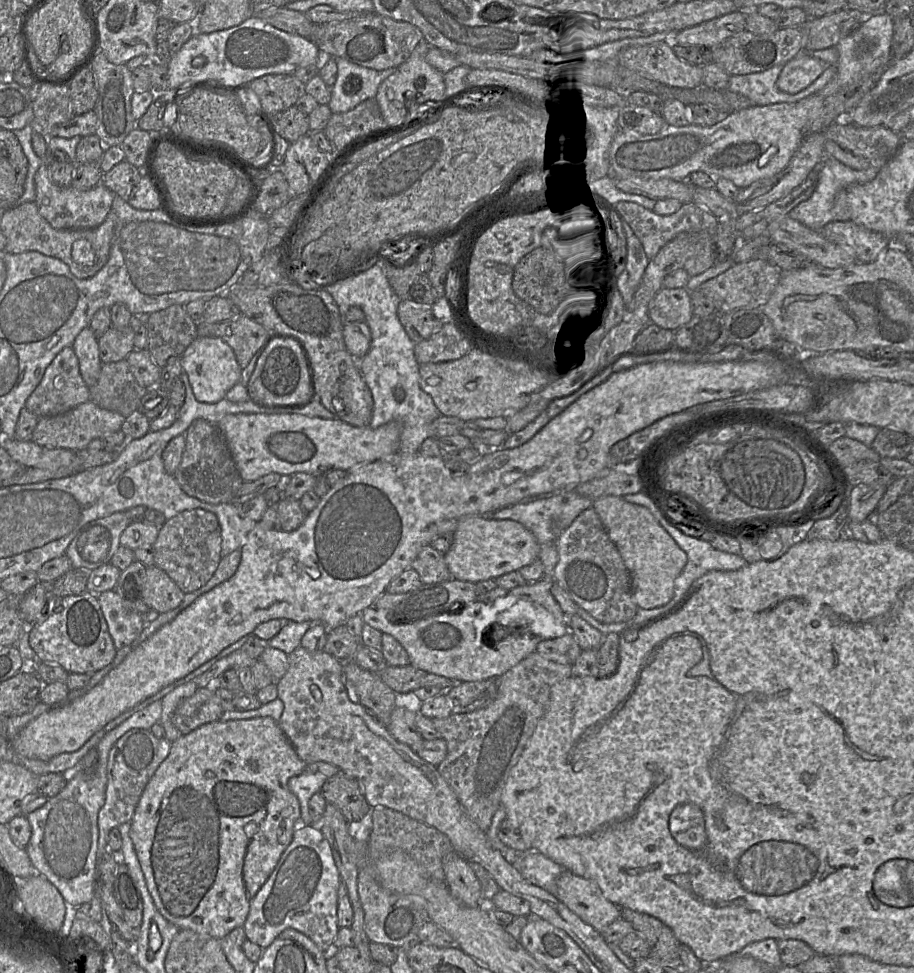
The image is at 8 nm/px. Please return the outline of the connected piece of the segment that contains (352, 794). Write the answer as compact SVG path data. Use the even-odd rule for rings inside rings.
M342 770L326 779L321 793L327 803L340 810L349 824L360 822L371 814L372 808L358 780Z

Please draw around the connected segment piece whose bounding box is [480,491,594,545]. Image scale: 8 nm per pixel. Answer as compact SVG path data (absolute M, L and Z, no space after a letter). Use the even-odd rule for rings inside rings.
M575 491L558 492L550 497L533 497L480 516L489 520L513 520L529 530L540 545L555 543L560 534L567 529L576 517L592 507L594 500L581 496Z

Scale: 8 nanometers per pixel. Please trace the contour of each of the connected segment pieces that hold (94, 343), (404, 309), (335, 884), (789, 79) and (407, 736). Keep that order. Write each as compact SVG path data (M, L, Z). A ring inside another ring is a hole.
M85 327L75 338L72 348L78 358L79 369L85 384L96 385L102 362L99 355L98 339L90 327Z
M401 300L398 318L411 340L416 344L438 332L443 322L434 315L432 305Z
M299 824L272 874L251 902L243 925L247 939L265 949L283 931L295 929L310 938L322 951L331 952L340 928L337 908L341 882L331 847L322 832L316 826Z
M802 51L781 65L776 88L787 94L797 94L814 83L829 65L811 53Z
M396 706L387 729L397 741L418 751L424 739L418 732L415 721L416 713L409 711L404 706Z

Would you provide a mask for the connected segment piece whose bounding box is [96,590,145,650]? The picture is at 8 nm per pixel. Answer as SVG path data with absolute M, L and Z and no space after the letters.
M114 590L96 596L116 650L139 644L138 639L145 626L141 615L128 610Z

